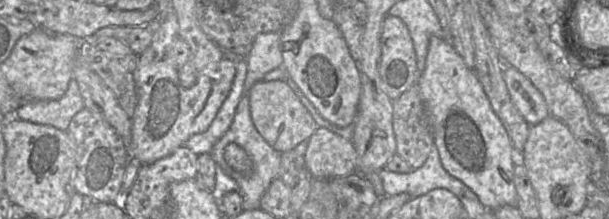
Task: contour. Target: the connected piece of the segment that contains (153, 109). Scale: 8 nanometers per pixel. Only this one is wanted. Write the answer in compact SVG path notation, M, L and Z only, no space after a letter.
M166 58L160 59L158 61L154 61L154 59L143 59L139 60L137 64L137 68L135 71L135 80L137 84L137 94L138 94L138 102L137 102L137 107L135 110L134 115L131 117L132 119L132 128L131 128L131 144L130 144L130 149L133 150L133 154L135 157L140 161L141 165L144 164L152 164L155 161L162 159L168 155L170 155L172 152L174 152L177 148L181 146L185 146L186 141L193 135L202 133L206 131L213 120L215 119L219 109L221 108L222 104L228 97L231 87L236 75L236 69L237 69L237 64L239 61L245 60L245 58L240 58L240 59L229 59L229 58L223 58L219 62L210 65L208 68L206 68L198 77L196 83L192 87L184 87L179 79L179 74L178 74L178 68L175 67L171 62L169 62Z

